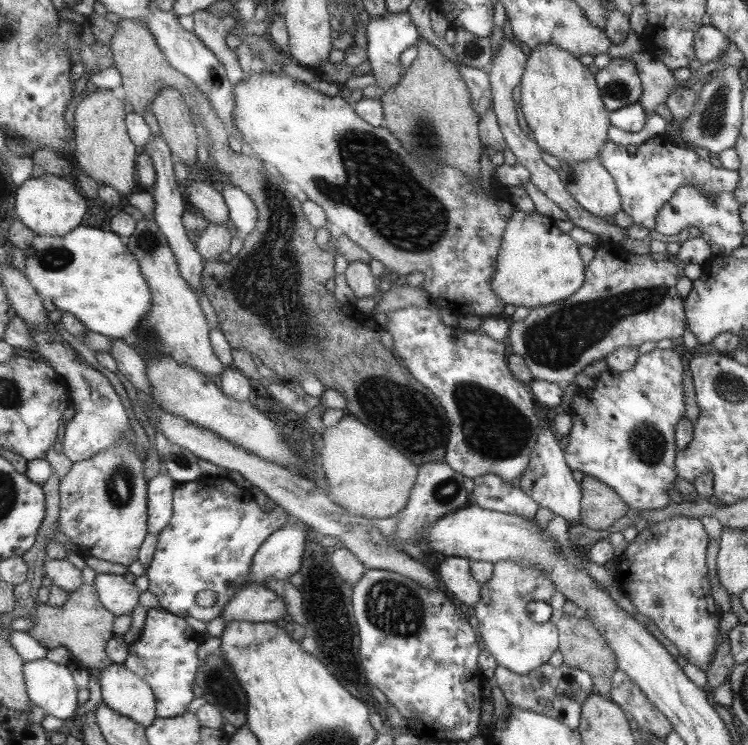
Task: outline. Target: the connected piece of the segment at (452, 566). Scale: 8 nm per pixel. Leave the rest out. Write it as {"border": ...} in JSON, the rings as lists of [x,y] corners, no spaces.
{"border":[[[446,557],[440,564],[438,580],[442,587],[457,601],[467,607],[479,605],[482,584],[471,573],[471,560],[462,557]]]}

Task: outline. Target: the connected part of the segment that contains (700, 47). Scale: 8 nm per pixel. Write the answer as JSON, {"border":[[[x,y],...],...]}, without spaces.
{"border":[[[702,26],[694,36],[695,62],[702,65],[718,61],[729,50],[731,40],[714,26]]]}

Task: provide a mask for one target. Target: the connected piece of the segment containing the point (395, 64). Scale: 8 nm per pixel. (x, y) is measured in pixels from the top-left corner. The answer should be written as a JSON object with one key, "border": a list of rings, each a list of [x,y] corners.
{"border":[[[387,12],[385,16],[370,20],[365,28],[367,29],[367,59],[372,65],[371,74],[376,80],[375,84],[386,84],[382,85],[384,90],[392,88],[402,80],[401,55],[408,48],[418,44],[419,33],[416,26],[412,23],[408,12],[401,14],[389,14]]]}

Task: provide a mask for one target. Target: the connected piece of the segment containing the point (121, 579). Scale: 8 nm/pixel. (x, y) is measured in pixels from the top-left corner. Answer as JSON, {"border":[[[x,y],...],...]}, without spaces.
{"border":[[[96,574],[94,586],[100,593],[100,602],[116,617],[132,614],[139,604],[141,591],[124,575]]]}

